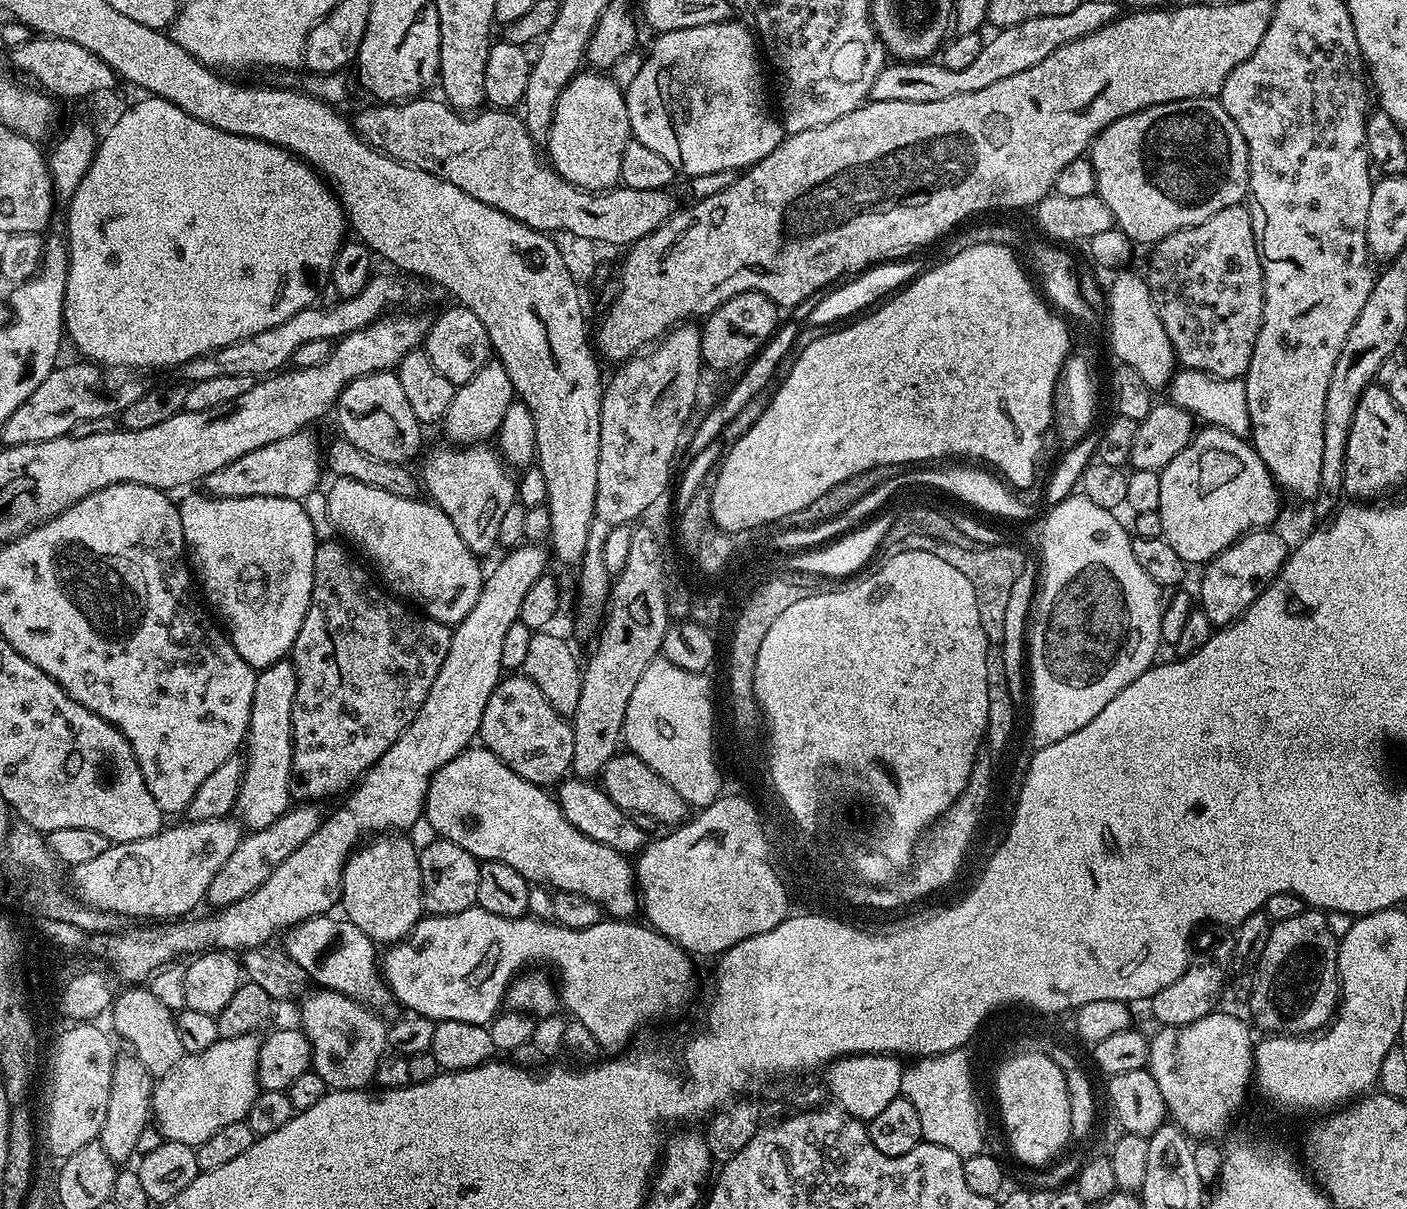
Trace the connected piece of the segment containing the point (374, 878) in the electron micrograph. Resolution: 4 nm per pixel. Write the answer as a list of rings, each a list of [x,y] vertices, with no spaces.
[[[377,835],[371,842],[361,843],[344,863],[343,915],[350,922],[354,922],[354,926],[358,926],[358,930],[362,930],[362,934],[366,934],[380,946],[391,946],[404,939],[413,926],[422,919],[424,912],[422,882],[420,881],[420,853],[417,845],[412,845],[404,836],[407,835]]]

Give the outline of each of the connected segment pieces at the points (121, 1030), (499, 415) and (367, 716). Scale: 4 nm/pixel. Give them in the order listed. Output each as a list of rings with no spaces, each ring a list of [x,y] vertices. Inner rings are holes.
[[[128,986],[123,990],[125,992],[121,996],[119,993],[113,999],[110,1009],[112,1024],[117,1032],[115,1035],[120,1035],[132,1047],[129,1048],[131,1055],[140,1060],[142,1066],[146,1066],[146,1070],[154,1078],[170,1074],[170,1070],[174,1070],[174,1066],[178,1066],[178,1062],[182,1062],[186,1054],[181,1040],[178,1039],[174,1013],[162,1006],[162,1002],[158,1002],[158,998],[154,998],[154,994],[150,994],[147,987]]]
[[[490,362],[470,378],[470,382],[457,387],[454,398],[446,410],[442,427],[449,436],[451,443],[456,446],[467,446],[488,442],[495,437],[502,426],[502,418],[506,418],[506,410],[514,403],[514,393],[510,374],[499,362]]]
[[[331,539],[316,545],[310,606],[290,653],[298,678],[292,711],[290,782],[290,796],[296,802],[321,802],[327,796],[347,793],[369,768],[379,762],[406,726],[414,722],[418,710],[422,710],[422,702],[426,702],[426,694],[430,694],[430,686],[434,686],[434,678],[438,678],[438,670],[442,670],[442,662],[446,662],[452,641],[449,625],[432,620],[389,594],[377,583],[371,571],[368,573],[362,565],[356,564],[343,543],[336,543]]]

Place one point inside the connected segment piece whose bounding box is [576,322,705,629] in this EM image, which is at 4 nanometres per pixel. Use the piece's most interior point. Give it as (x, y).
(645, 404)

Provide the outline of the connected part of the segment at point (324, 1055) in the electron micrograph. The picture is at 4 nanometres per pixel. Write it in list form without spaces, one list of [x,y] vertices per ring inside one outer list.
[[[317,987],[309,991],[300,1001],[302,1002],[298,1024],[310,1042],[312,1068],[320,1075],[322,1082],[326,1082],[329,1090],[338,1092],[359,1092],[367,1089],[375,1081],[378,1062],[389,1051],[388,1024],[380,1017],[383,1015],[369,1008],[367,1004],[362,1004],[349,996],[331,992],[329,988]]]

